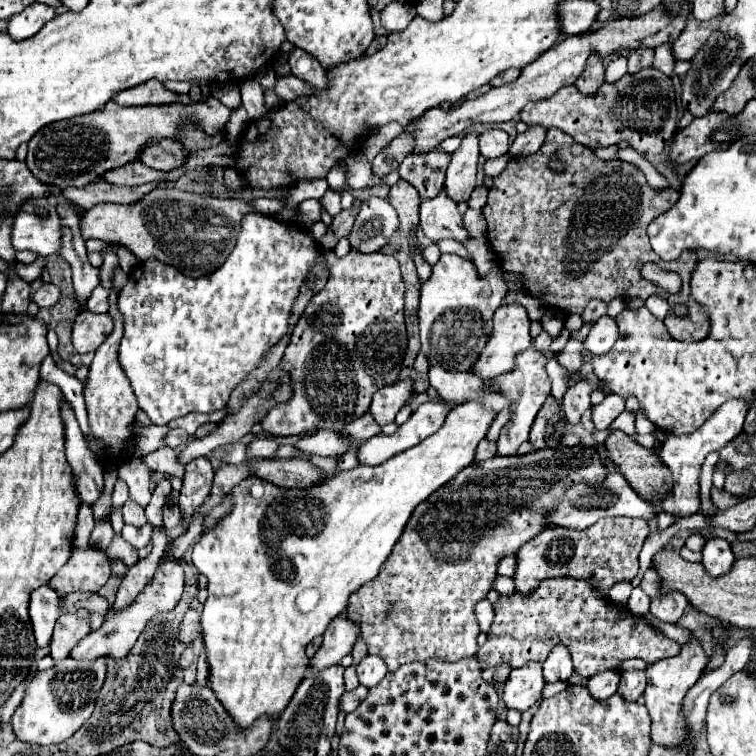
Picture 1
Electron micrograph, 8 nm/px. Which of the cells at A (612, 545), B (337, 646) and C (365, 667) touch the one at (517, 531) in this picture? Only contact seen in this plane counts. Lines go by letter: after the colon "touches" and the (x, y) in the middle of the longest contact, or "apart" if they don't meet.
A: touches (528, 540)
B: touches (355, 621)
C: touches (381, 659)

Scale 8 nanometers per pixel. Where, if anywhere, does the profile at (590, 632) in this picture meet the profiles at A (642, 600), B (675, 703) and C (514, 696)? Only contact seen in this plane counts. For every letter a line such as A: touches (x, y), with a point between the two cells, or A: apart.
A: touches (632, 611)
B: touches (667, 657)
C: touches (526, 663)

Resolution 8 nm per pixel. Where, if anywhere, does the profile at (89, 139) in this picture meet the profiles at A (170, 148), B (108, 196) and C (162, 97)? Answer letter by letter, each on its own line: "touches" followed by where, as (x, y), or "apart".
A: touches (156, 142)
B: touches (80, 187)
C: touches (143, 105)

